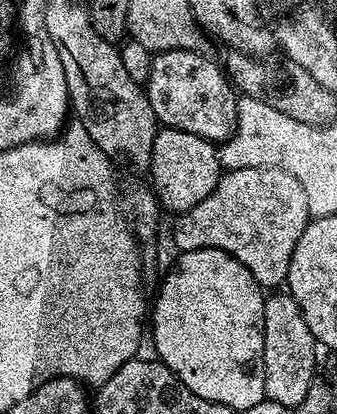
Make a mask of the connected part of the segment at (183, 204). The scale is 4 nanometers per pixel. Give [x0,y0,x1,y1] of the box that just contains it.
[147,128,222,215]

